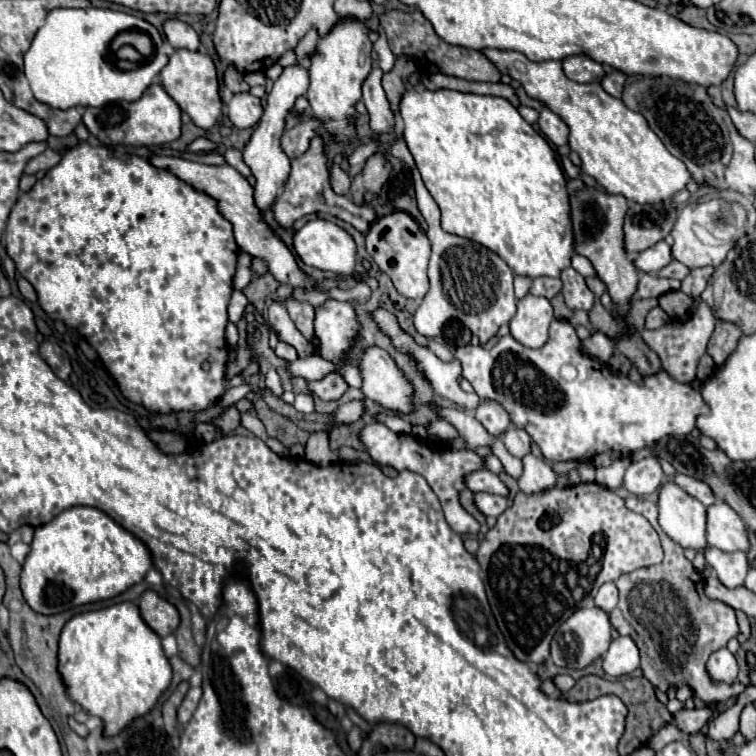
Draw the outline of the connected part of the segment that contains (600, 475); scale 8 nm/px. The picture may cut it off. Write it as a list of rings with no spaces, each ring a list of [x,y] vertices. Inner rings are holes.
[[[617,459],[609,467],[595,467],[595,481],[603,487],[617,489],[623,485],[623,473],[629,467],[631,459]]]

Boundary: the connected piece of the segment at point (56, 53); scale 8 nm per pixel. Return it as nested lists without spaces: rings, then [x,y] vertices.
[[[98,7],[53,9],[47,17],[45,27],[37,31],[37,35],[33,37],[31,49],[25,53],[25,75],[29,79],[29,85],[31,85],[31,91],[33,91],[35,99],[49,105],[49,107],[55,107],[55,109],[103,107],[105,103],[111,103],[111,101],[137,101],[143,95],[143,91],[153,83],[155,75],[165,67],[167,55],[165,55],[165,61],[143,61],[135,69],[119,69],[115,65],[115,59],[109,59],[111,57],[109,55],[111,53],[109,45],[119,33],[133,31],[133,29],[135,31],[145,31],[149,37],[157,37],[155,47],[159,51],[161,37],[157,35],[157,29],[153,25],[149,25],[147,21],[135,17],[135,15]]]

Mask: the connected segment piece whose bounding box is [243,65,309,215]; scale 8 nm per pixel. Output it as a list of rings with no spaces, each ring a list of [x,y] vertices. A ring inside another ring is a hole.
[[[297,65],[285,67],[281,77],[275,81],[271,93],[267,95],[267,105],[265,105],[261,121],[257,123],[257,127],[253,129],[251,139],[243,147],[243,161],[247,163],[247,167],[251,169],[255,181],[257,181],[255,187],[253,187],[255,189],[253,197],[255,197],[255,203],[257,203],[257,209],[261,211],[261,215],[265,215],[271,209],[271,205],[275,203],[281,187],[285,185],[285,181],[289,177],[291,165],[289,165],[287,155],[279,147],[279,137],[283,135],[283,125],[285,125],[287,111],[295,105],[295,99],[307,91],[307,87],[309,87],[309,75],[307,75],[305,67],[297,67]]]

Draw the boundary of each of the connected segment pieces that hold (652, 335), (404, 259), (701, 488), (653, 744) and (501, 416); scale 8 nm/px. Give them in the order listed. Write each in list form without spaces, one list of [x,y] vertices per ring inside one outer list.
[[[695,301],[687,321],[669,321],[659,329],[643,331],[641,335],[643,335],[645,343],[659,355],[661,365],[673,379],[677,379],[679,383],[691,383],[691,381],[695,381],[695,371],[697,371],[699,359],[707,351],[707,343],[709,343],[713,329],[715,329],[715,317],[713,317],[711,309],[703,301]]]
[[[393,211],[389,215],[379,217],[373,227],[367,231],[367,253],[373,257],[373,261],[379,265],[381,271],[385,271],[395,289],[407,297],[407,299],[421,299],[429,291],[429,279],[427,279],[427,261],[429,261],[429,239],[421,231],[421,227],[415,223],[415,219],[405,211]]]
[[[677,473],[675,475],[675,483],[679,487],[683,487],[689,495],[693,495],[695,499],[699,499],[703,505],[711,505],[715,501],[715,495],[713,495],[713,491],[709,491],[709,485],[707,483],[701,483],[699,479],[693,479],[691,475]]]
[[[665,725],[655,737],[649,739],[649,747],[651,747],[653,751],[659,751],[661,747],[665,747],[667,743],[677,741],[677,739],[681,739],[681,733],[679,733],[673,725]]]
[[[493,399],[481,401],[479,407],[475,409],[475,417],[495,437],[501,437],[505,433],[505,429],[511,425],[507,411],[499,403],[493,403]]]

